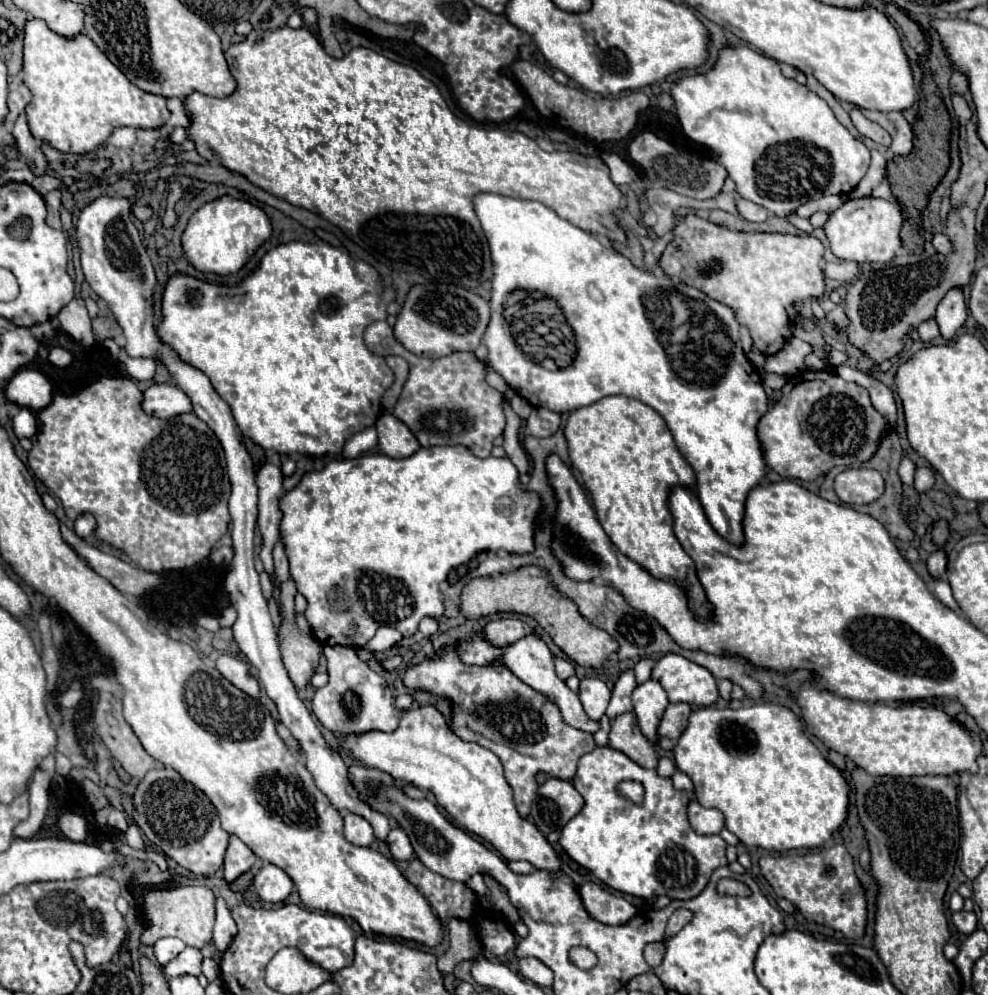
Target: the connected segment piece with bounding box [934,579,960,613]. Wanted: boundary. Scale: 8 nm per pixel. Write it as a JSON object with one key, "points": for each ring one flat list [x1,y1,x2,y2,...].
{"points":[[946,579,936,581,936,585,934,585,934,595,936,595,936,599,938,599,940,603,944,603,944,605,950,607,952,611,960,613,960,607,958,607,958,603,956,603,954,597,952,597,952,591,950,591,950,585,948,585]]}

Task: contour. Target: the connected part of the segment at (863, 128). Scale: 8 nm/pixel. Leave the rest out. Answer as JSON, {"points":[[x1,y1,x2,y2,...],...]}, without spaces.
{"points":[[854,107,854,109,850,111,850,119,852,119,854,127,860,131,860,135,872,139,874,143,878,143,878,145,882,145,882,147,888,147,888,145,890,145,890,135,888,135,878,123,866,119,858,107]]}

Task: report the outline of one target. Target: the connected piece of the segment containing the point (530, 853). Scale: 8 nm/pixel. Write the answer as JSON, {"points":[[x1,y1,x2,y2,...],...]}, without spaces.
{"points":[[434,705,404,711,398,729,392,733,344,733,338,735,338,743,354,761,382,769,394,779,432,791,436,801,448,811,458,827,480,835,484,841,494,845,506,861,528,861,536,869,544,869,552,875,562,873,558,855,546,837,528,819,518,815,500,759,478,743,462,741]]}

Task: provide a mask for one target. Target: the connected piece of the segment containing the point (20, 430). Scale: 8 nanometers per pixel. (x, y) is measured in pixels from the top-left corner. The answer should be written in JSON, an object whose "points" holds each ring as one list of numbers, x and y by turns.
{"points":[[22,407,14,417,14,431,18,437,32,437,36,433,36,415,30,409]]}

